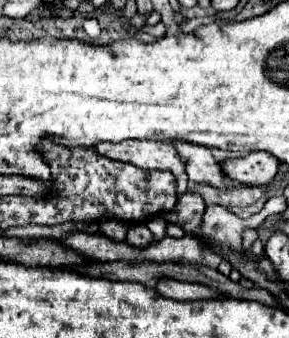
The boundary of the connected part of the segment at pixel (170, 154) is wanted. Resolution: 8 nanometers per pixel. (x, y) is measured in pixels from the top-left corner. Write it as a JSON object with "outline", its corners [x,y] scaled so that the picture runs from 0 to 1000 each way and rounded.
{"outline":[[[446,414],[419,426],[336,426],[329,444],[349,462],[377,462],[391,473],[453,479],[502,503],[585,503],[612,527],[612,574],[647,562],[647,509],[626,479],[612,444],[592,420],[536,420],[536,414]]]}

